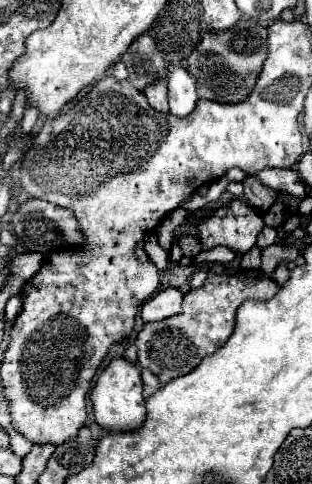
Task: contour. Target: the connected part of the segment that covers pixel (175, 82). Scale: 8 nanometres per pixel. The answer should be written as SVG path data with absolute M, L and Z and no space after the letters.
M178 66L170 68L170 80L168 80L168 104L170 114L176 118L186 118L196 110L198 92L194 78Z

